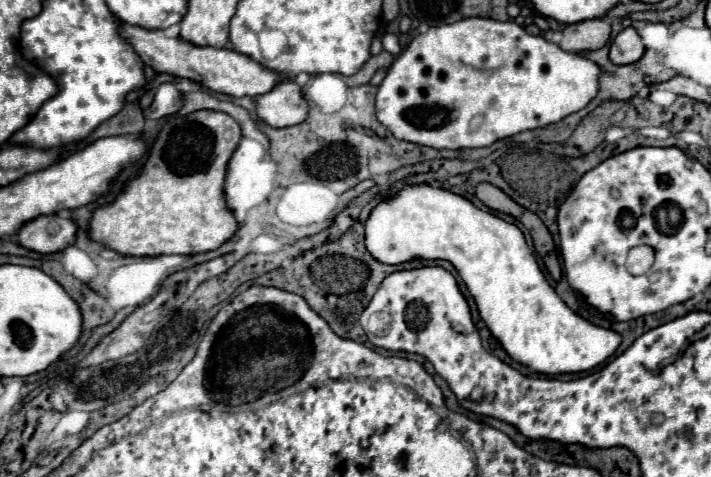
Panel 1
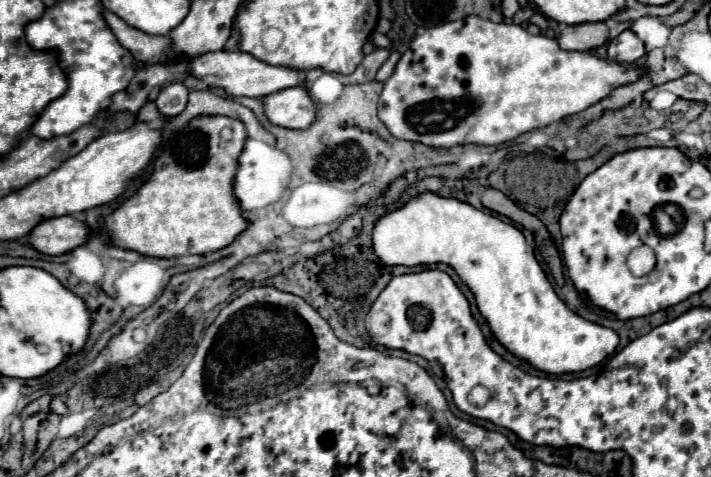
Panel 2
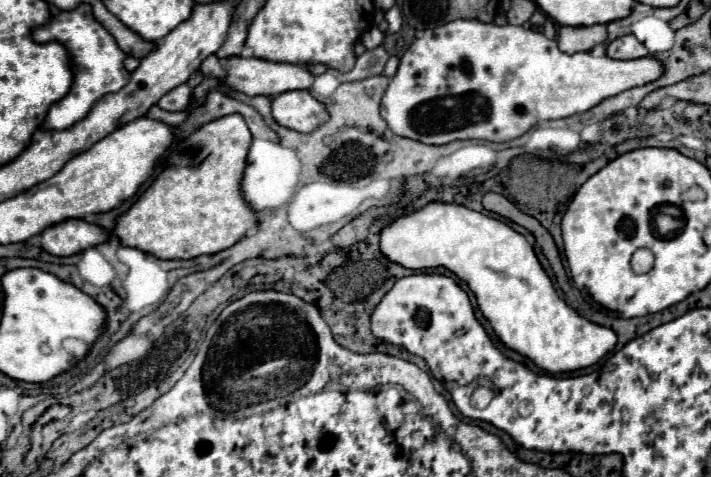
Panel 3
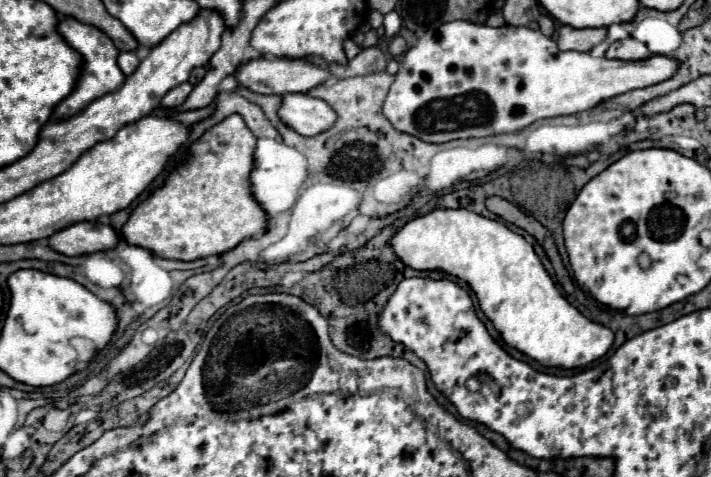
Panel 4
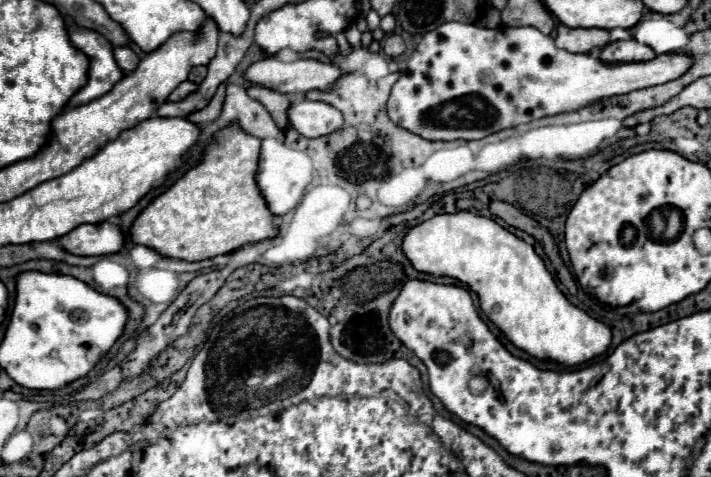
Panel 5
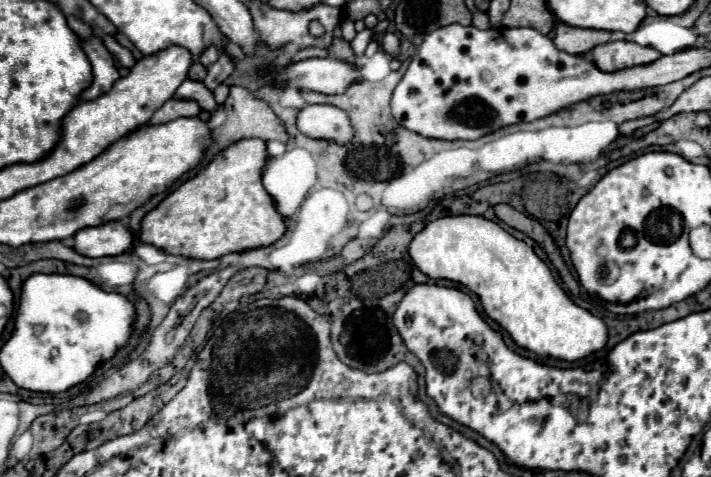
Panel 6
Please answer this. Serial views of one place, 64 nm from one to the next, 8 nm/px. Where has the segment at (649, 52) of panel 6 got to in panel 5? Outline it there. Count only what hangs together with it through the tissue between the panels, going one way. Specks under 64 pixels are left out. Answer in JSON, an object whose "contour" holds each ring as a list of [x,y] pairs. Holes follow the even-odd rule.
{"contour":[[[620,40],[620,42],[610,42],[604,46],[600,58],[604,62],[646,62],[652,60],[656,52],[652,48],[638,44],[636,40]]]}

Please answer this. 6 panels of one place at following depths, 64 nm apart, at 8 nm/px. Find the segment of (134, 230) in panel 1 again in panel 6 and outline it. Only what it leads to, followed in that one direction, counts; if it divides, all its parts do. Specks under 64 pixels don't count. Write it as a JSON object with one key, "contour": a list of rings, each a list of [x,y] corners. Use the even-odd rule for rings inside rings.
{"contour":[[[238,140],[224,148],[210,164],[198,170],[192,178],[184,180],[174,192],[170,192],[156,208],[152,208],[140,222],[140,240],[156,246],[158,250],[174,256],[214,260],[230,252],[244,252],[248,248],[260,248],[274,244],[284,232],[284,218],[276,212],[274,200],[262,186],[262,166],[266,162],[264,140]]]}

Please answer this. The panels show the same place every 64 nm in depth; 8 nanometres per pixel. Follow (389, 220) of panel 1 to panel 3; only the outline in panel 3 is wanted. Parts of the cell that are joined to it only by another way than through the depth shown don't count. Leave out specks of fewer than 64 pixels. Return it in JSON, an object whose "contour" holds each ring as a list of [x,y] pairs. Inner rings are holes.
{"contour":[[[428,202],[422,208],[412,210],[410,214],[398,216],[394,222],[380,230],[380,252],[390,260],[404,268],[422,270],[444,266],[454,272],[460,280],[468,284],[474,292],[478,308],[484,318],[492,324],[494,334],[514,352],[530,358],[538,368],[558,374],[558,372],[574,372],[596,364],[602,356],[610,354],[616,346],[616,334],[610,328],[598,326],[594,322],[578,316],[554,290],[548,274],[540,266],[532,246],[528,240],[510,228],[506,222],[498,218],[490,218],[482,212],[470,210],[462,204],[446,204],[446,202]]]}

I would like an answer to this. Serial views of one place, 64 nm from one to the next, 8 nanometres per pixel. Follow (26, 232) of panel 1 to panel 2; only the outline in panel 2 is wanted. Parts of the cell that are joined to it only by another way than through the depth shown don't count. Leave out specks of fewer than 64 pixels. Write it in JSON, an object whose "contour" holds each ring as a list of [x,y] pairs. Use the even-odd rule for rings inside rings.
{"contour":[[[60,216],[56,220],[44,220],[28,232],[26,240],[32,248],[42,254],[58,256],[84,244],[88,238],[88,228],[82,220],[72,216]]]}

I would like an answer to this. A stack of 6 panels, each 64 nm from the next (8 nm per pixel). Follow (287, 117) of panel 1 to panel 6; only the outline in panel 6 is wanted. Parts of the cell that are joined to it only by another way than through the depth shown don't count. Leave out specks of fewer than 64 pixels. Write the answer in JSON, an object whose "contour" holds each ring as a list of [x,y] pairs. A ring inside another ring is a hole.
{"contour":[[[310,104],[300,108],[296,116],[296,126],[308,138],[332,140],[338,144],[346,144],[352,138],[348,114],[328,104]]]}

